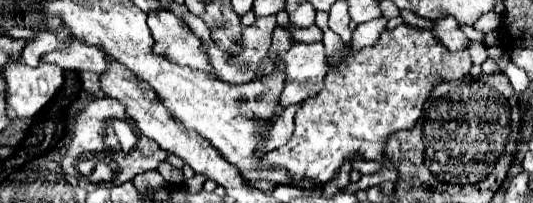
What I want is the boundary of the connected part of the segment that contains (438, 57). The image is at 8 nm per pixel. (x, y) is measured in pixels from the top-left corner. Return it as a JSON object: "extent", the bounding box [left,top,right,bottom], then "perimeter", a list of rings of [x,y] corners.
{"extent":[260,25,471,185],"perimeter":[[[409,25],[383,31],[377,45],[361,51],[351,49],[349,59],[327,73],[317,97],[301,103],[291,141],[265,155],[260,169],[283,167],[295,181],[309,179],[315,185],[323,185],[355,155],[379,161],[383,159],[387,137],[417,123],[427,93],[439,81],[463,79],[469,75],[471,65],[469,53],[451,53],[431,31]]]}

